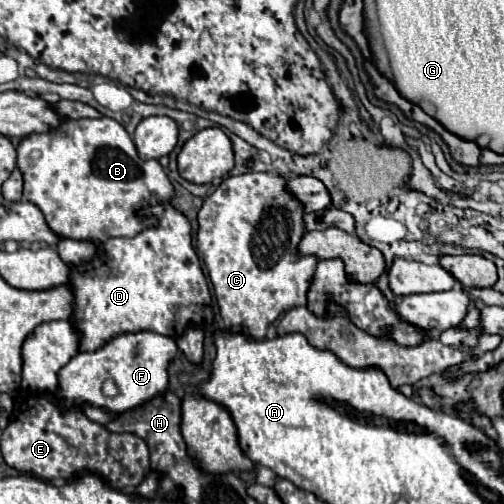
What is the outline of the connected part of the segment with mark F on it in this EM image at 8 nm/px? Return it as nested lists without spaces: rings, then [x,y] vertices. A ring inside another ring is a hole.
[[[136,331],[136,333],[122,333],[104,343],[96,351],[84,351],[70,359],[66,367],[60,371],[60,389],[58,397],[64,397],[62,405],[76,405],[76,403],[92,403],[96,407],[106,407],[114,413],[122,413],[142,405],[144,401],[152,399],[154,395],[166,391],[168,373],[166,367],[170,359],[174,359],[178,347],[172,337],[152,333],[152,331]],[[106,379],[112,379],[118,387],[116,397],[106,397],[102,393],[102,385]]]

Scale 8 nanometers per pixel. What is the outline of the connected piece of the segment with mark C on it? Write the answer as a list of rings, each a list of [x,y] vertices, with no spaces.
[[[244,173],[226,177],[210,193],[198,211],[196,249],[208,269],[220,317],[228,329],[248,329],[252,337],[266,337],[266,329],[284,311],[306,305],[308,281],[316,269],[314,255],[300,255],[298,243],[306,233],[304,205],[288,191],[286,179],[278,173]]]

